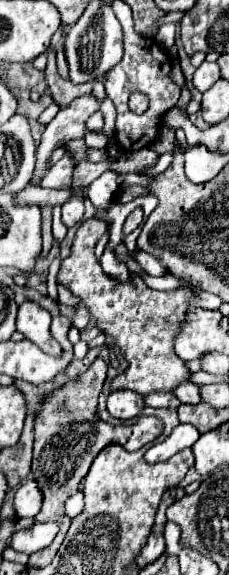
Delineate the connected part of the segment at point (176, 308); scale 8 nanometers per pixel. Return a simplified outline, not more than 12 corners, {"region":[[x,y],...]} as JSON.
{"region":[[105,222],[79,228],[57,284],[83,300],[129,368],[111,390],[171,392],[187,288],[119,284],[93,254]]}

